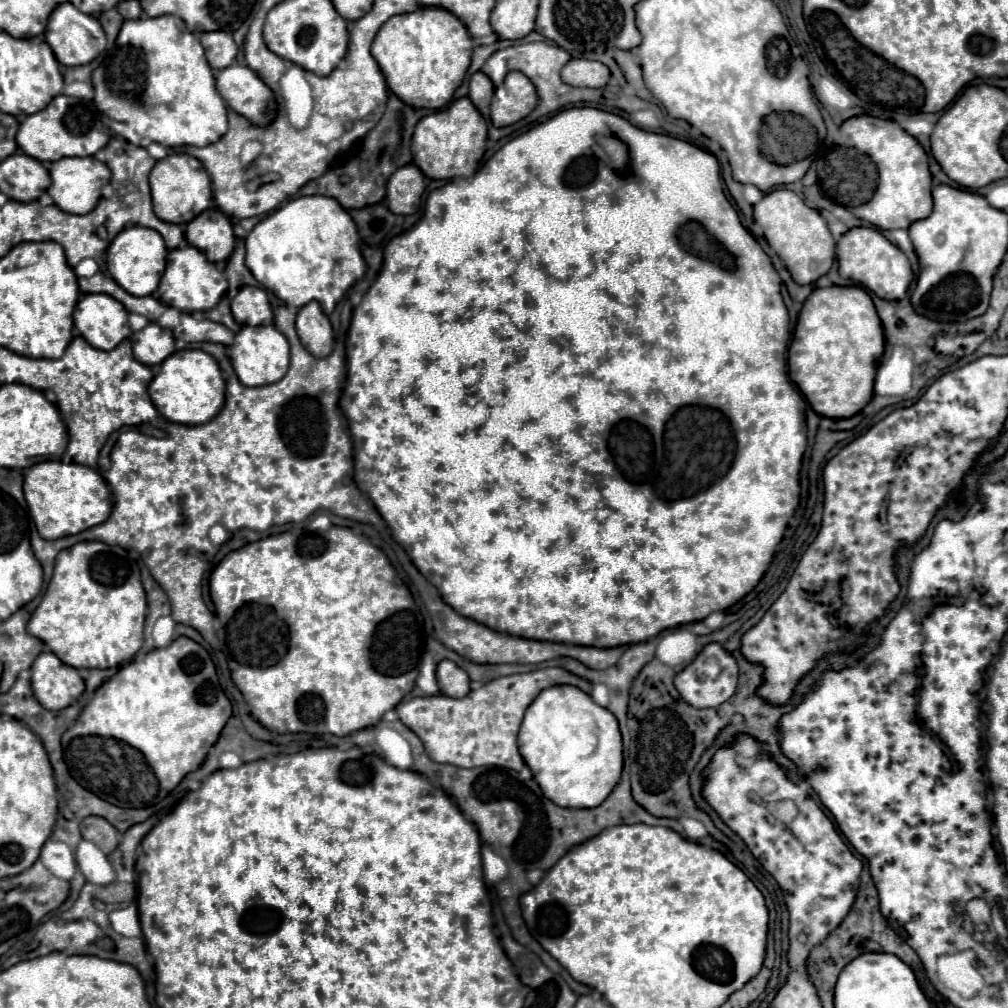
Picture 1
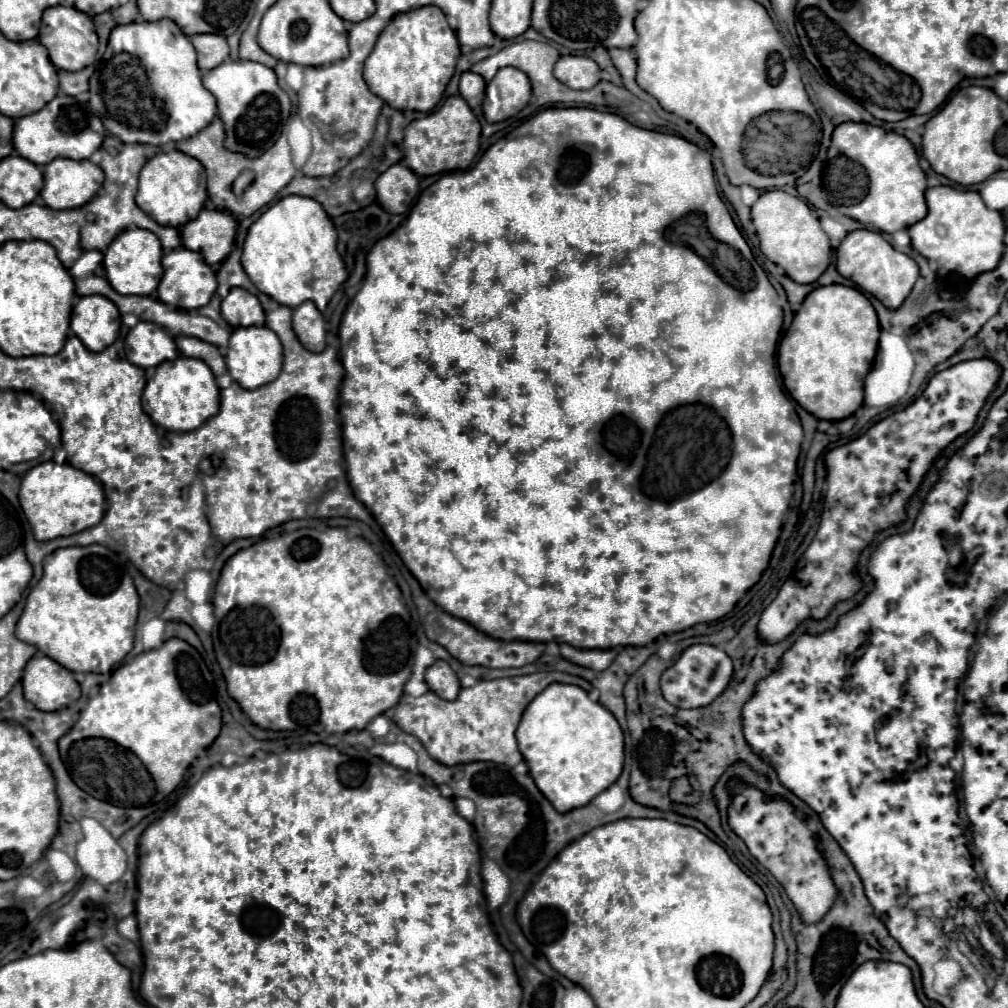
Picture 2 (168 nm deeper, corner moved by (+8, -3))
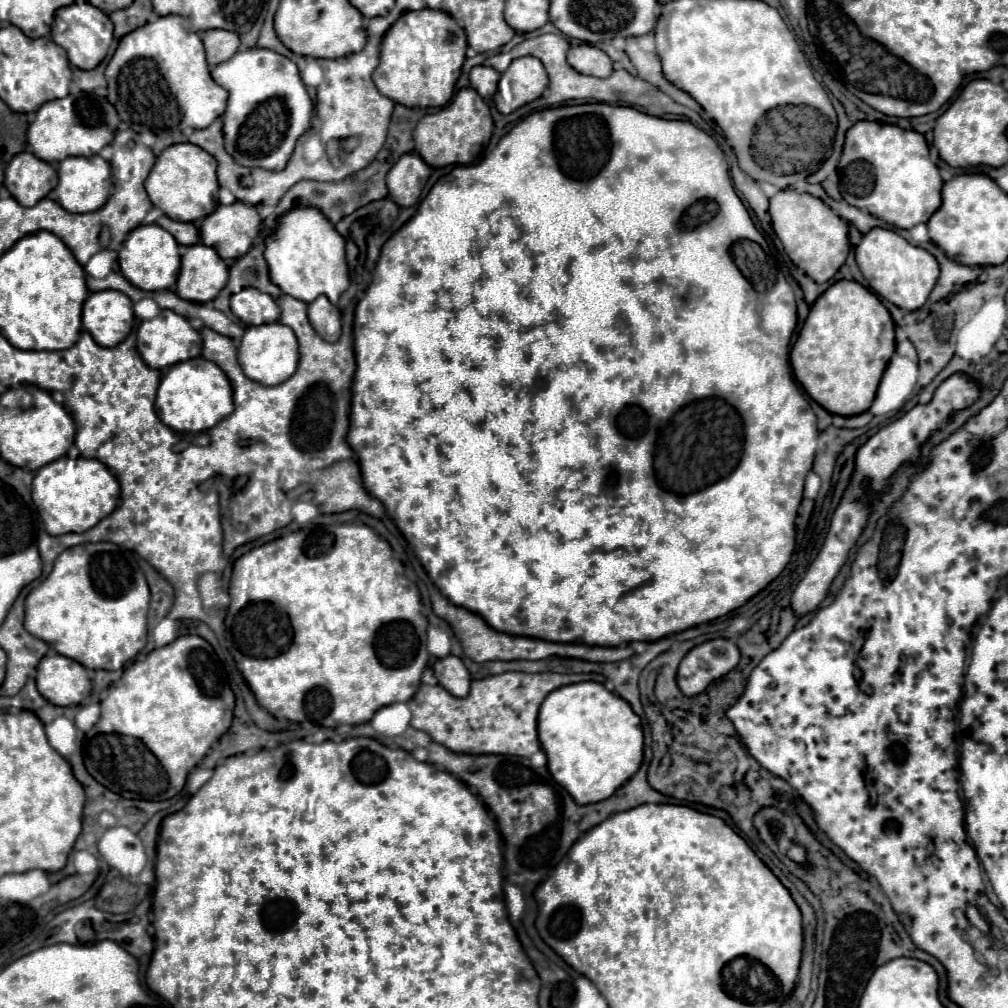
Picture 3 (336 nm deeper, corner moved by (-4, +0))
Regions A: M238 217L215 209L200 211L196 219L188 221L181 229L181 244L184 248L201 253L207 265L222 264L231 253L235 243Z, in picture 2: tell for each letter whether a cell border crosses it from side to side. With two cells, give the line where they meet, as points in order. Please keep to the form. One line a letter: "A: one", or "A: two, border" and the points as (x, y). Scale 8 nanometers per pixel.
A: one

